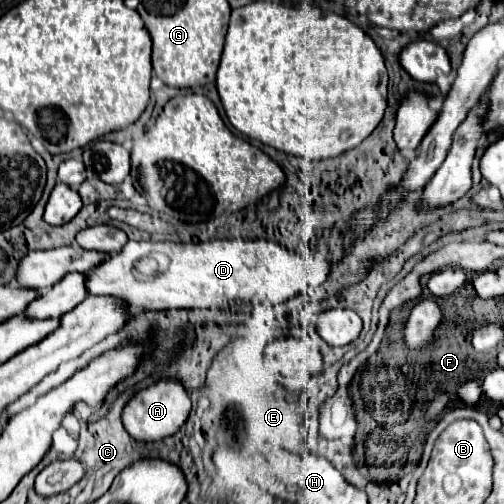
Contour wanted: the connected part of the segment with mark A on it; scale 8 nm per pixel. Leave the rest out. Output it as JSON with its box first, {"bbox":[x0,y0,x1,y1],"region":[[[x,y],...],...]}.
{"bbox":[122,380,190,442],"region":[[[160,380],[158,384],[138,392],[128,406],[122,412],[122,422],[126,432],[130,432],[130,436],[134,436],[134,440],[142,440],[142,442],[156,442],[156,440],[164,440],[168,436],[174,436],[182,424],[188,418],[190,412],[190,396],[184,390],[184,386],[176,380]]]}

